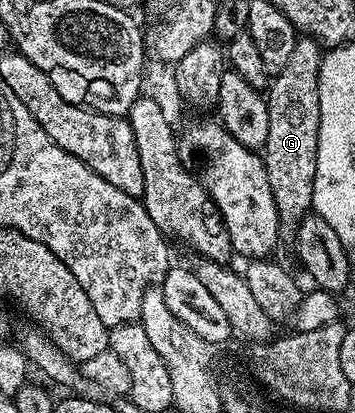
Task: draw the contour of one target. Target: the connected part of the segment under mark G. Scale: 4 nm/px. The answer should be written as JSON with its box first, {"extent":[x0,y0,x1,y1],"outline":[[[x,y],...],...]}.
{"extent":[262,38,325,240],"outline":[[[296,38],[293,53],[281,73],[266,88],[269,109],[269,137],[262,149],[269,189],[277,205],[279,233],[284,240],[294,240],[295,231],[304,215],[312,210],[313,181],[317,173],[317,137],[321,125],[319,104],[319,70],[325,54],[315,39]]]}

